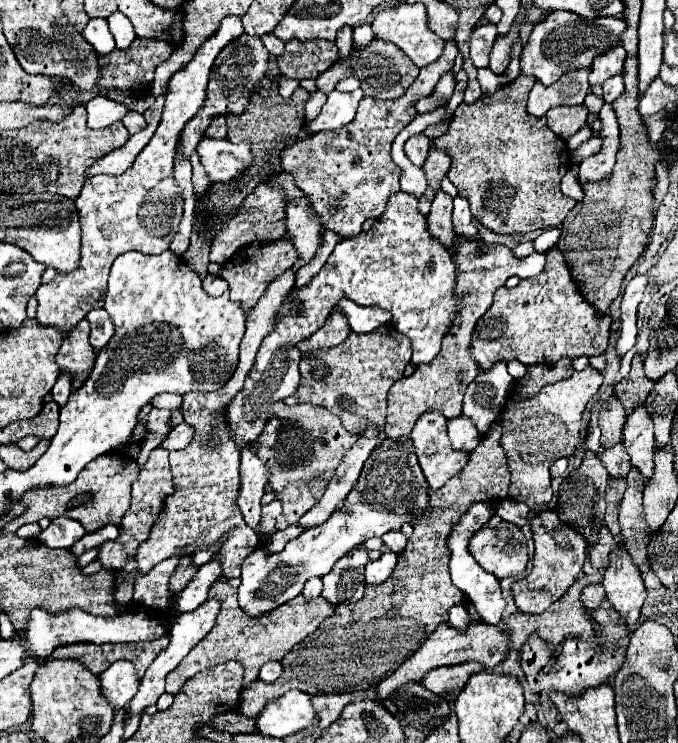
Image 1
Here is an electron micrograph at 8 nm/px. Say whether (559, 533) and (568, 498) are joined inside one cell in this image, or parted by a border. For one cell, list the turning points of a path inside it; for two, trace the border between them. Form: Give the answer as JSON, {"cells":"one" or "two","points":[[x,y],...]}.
{"cells":"two","points":[[554,511],[567,526],[583,534],[589,546]]}

